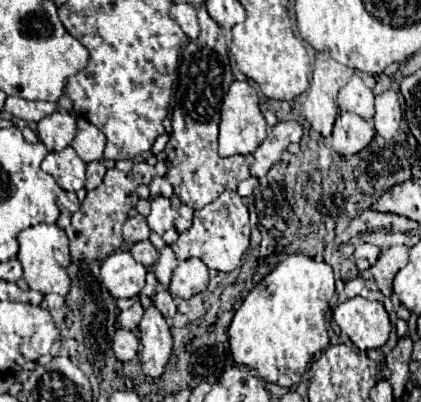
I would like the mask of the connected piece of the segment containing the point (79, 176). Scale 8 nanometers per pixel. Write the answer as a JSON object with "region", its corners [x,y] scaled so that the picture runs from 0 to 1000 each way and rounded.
{"region":[[[171,363],[143,378],[119,378],[100,403],[100,423],[114,428],[147,473],[185,478],[190,468],[200,468],[204,408],[185,393]]]}

